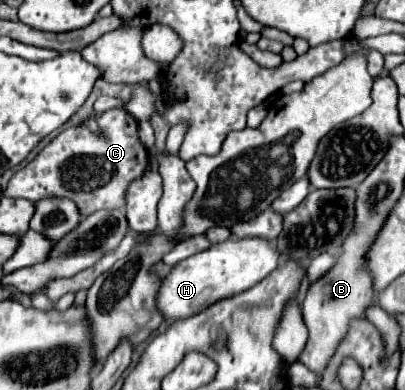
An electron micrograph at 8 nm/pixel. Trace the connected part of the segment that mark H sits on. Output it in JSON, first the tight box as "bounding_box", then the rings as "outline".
{"bounding_box":[158,237,280,319],"outline":[[[250,237],[250,239],[228,239],[212,245],[210,249],[196,253],[174,265],[172,273],[164,279],[164,285],[158,291],[158,305],[166,319],[184,319],[200,313],[208,305],[238,295],[262,279],[266,279],[278,267],[280,253],[270,247],[268,239]]]}

